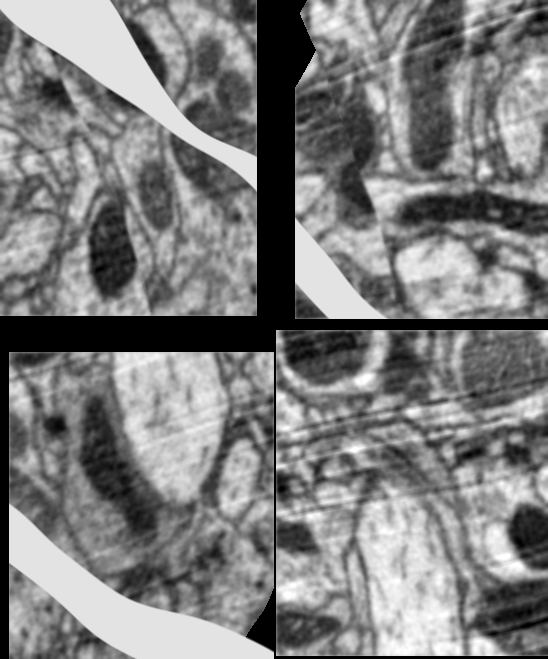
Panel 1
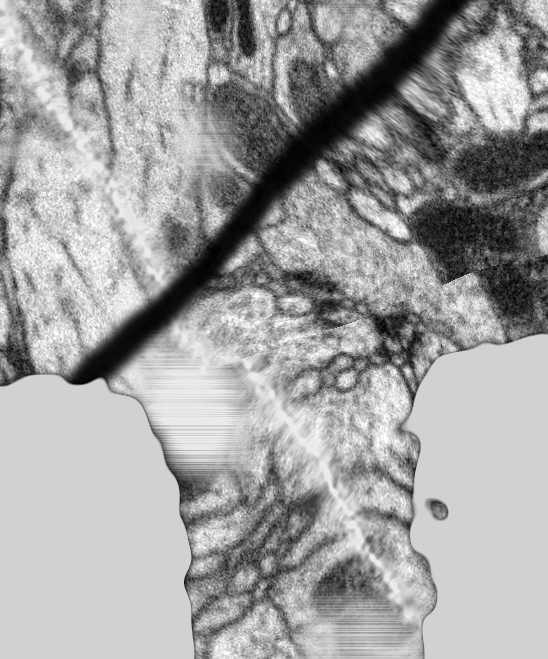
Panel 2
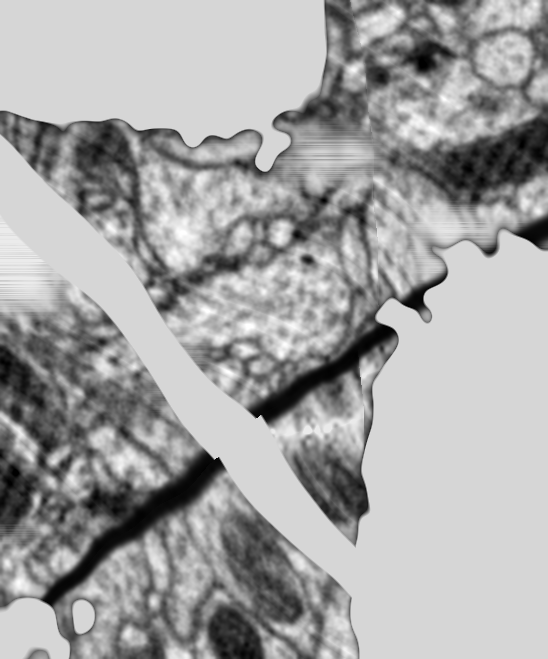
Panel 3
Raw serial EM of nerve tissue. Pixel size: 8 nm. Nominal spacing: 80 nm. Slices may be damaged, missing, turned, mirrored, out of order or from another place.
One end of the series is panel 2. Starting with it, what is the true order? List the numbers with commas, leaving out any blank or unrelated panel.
2, 3, 1

